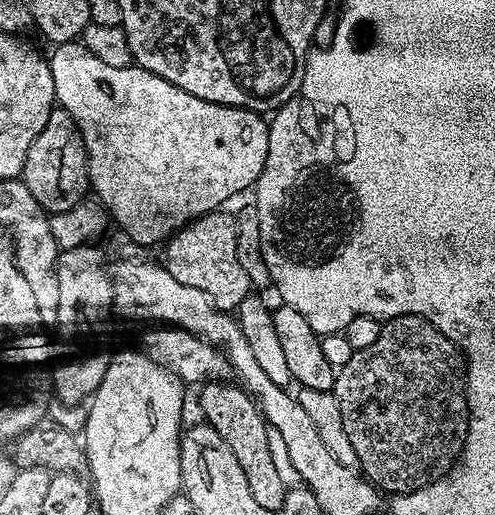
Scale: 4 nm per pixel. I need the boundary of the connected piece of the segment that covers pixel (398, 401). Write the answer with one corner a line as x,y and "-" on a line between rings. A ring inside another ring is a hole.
400,315
382,322
379,338
372,345
367,345
367,349
352,352
348,357
350,359
342,367
340,364
339,370
336,372
332,393
335,401
339,401
339,413
343,413
343,427
347,429
347,437
355,448
357,461
365,478
380,488
382,492
389,491
388,493
398,495
408,491
417,491
421,487
426,487
428,483
436,483
437,480
444,479
460,460
461,450
465,448
465,438
469,432
469,402
465,392
465,368
467,364
461,349
456,347
438,327
431,325
423,317

